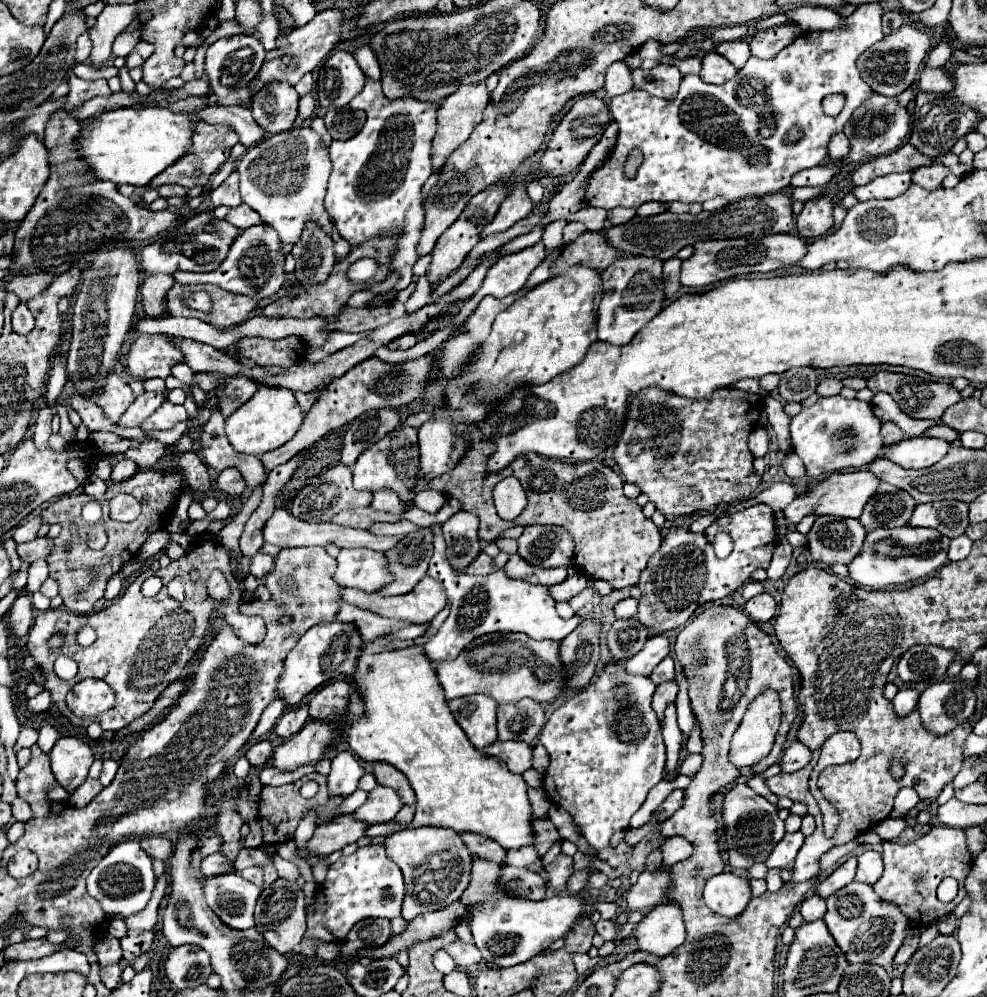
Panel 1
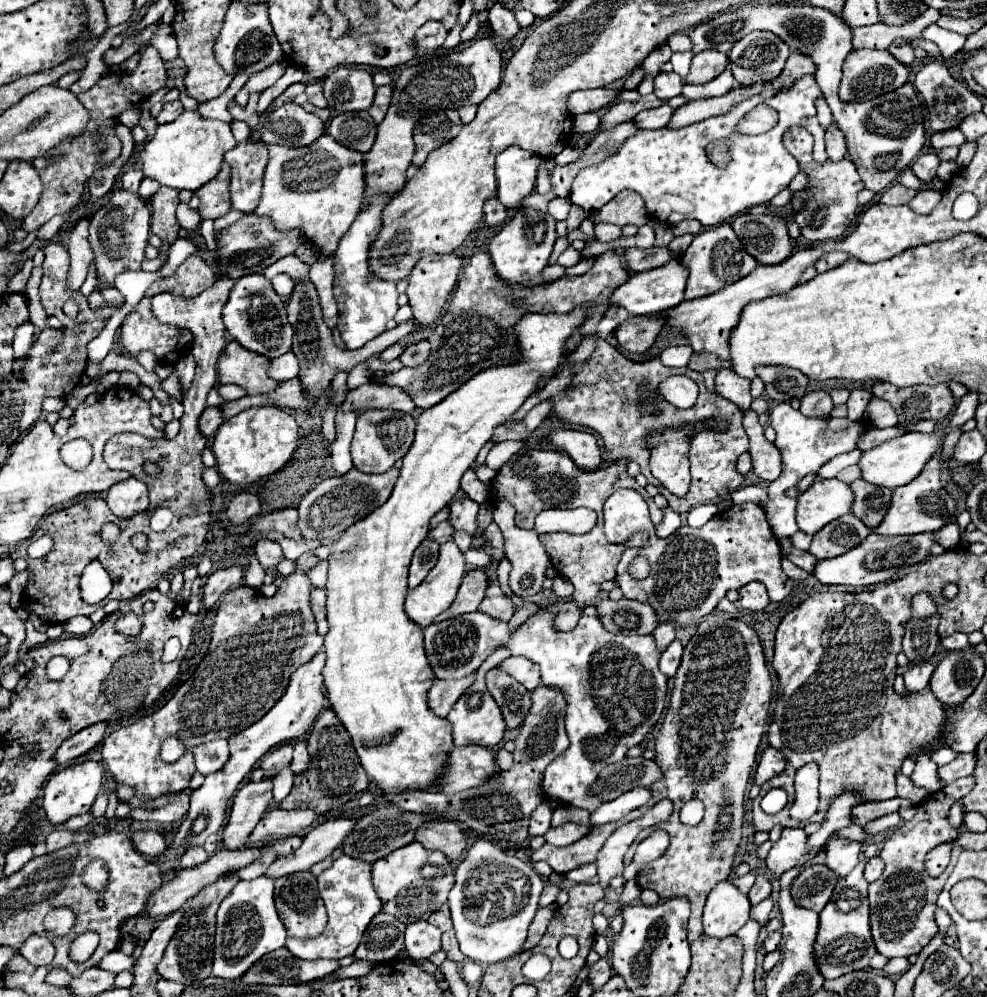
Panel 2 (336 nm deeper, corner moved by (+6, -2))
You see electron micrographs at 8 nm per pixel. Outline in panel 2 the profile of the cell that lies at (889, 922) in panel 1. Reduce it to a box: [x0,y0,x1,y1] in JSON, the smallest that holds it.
[815,864,875,980]

